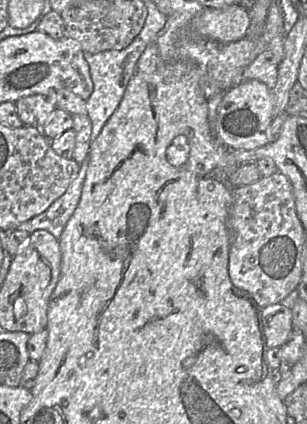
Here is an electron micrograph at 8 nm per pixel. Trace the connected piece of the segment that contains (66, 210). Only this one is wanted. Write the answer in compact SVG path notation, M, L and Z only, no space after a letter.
M87 162L80 164L81 170L78 176L71 182L65 193L55 200L46 211L20 224L17 230L29 233L46 230L57 238L61 235L80 201Z

